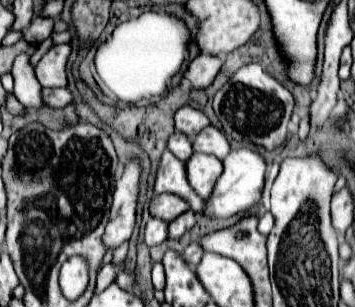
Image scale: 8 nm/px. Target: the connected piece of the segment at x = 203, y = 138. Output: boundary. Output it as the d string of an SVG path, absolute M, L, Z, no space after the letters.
M205 126L195 138L193 138L193 152L203 152L203 154L211 154L219 160L223 160L229 154L229 142L223 136L221 130L217 130L215 126Z

